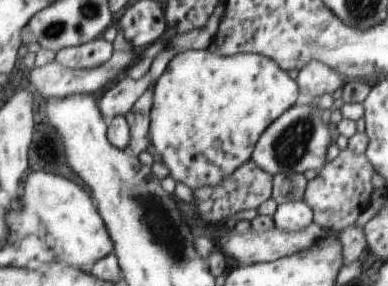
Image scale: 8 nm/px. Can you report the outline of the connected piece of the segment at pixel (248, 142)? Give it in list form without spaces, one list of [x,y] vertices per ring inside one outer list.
[[[186,50],[176,54],[154,85],[150,109],[150,138],[175,182],[191,189],[218,186],[240,164],[252,158],[262,132],[298,100],[297,82],[271,58],[258,53],[232,56],[206,50]]]

